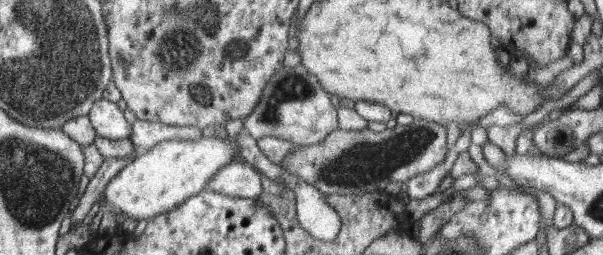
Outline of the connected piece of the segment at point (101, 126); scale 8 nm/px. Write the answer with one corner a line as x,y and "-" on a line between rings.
102,98
96,101
95,107
87,116
99,137
111,140
129,138
131,125
127,123
127,119
123,117
123,111
116,103

